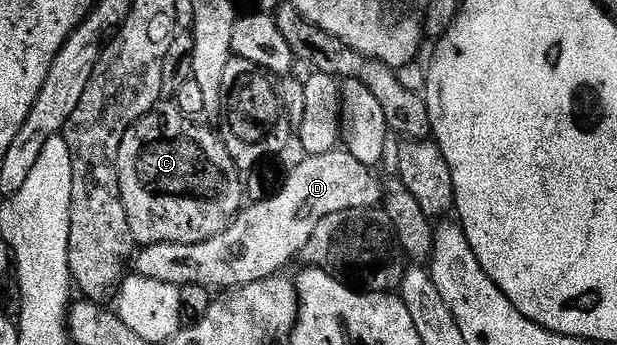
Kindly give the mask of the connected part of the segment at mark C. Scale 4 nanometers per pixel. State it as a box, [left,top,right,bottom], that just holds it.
[117,104,246,248]

